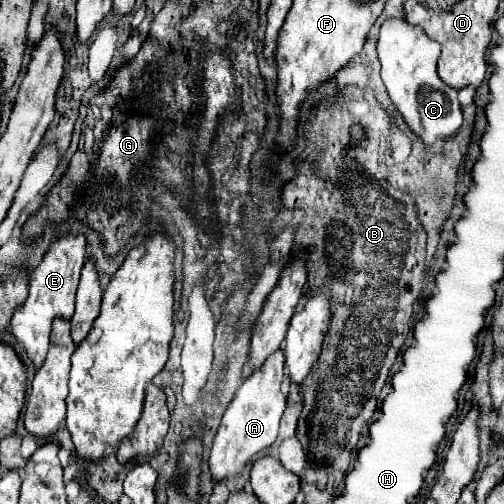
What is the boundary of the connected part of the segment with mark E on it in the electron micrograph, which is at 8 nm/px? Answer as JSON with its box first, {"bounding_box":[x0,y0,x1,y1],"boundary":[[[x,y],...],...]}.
{"bounding_box":[11,236,85,370],"boundary":[[[63,236],[47,250],[43,262],[33,270],[29,280],[29,298],[17,308],[11,318],[11,332],[13,336],[25,346],[25,352],[39,370],[45,362],[49,334],[55,318],[71,320],[75,310],[75,292],[81,276],[81,268],[85,264],[85,236]]]}

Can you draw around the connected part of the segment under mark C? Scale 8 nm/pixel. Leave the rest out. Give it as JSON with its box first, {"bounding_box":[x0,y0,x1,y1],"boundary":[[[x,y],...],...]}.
{"bounding_box":[377,18,461,144],"boundary":[[[389,18],[379,28],[377,54],[389,98],[411,130],[421,136],[425,144],[433,144],[437,138],[451,138],[461,126],[461,106],[457,102],[457,90],[447,86],[437,74],[441,44],[429,38],[421,26],[413,26],[403,18]]]}

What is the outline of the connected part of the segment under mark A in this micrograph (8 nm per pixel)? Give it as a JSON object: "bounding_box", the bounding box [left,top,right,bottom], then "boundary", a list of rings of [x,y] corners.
{"bounding_box":[209,350,285,482],"boundary":[[[277,350],[269,360],[265,360],[263,368],[253,372],[237,390],[233,402],[229,404],[227,412],[223,414],[221,426],[215,434],[211,454],[209,454],[209,470],[213,482],[229,480],[235,476],[241,476],[251,456],[259,454],[261,450],[269,448],[277,438],[279,418],[285,410],[285,396],[281,394],[281,382],[283,382],[283,350]]]}

